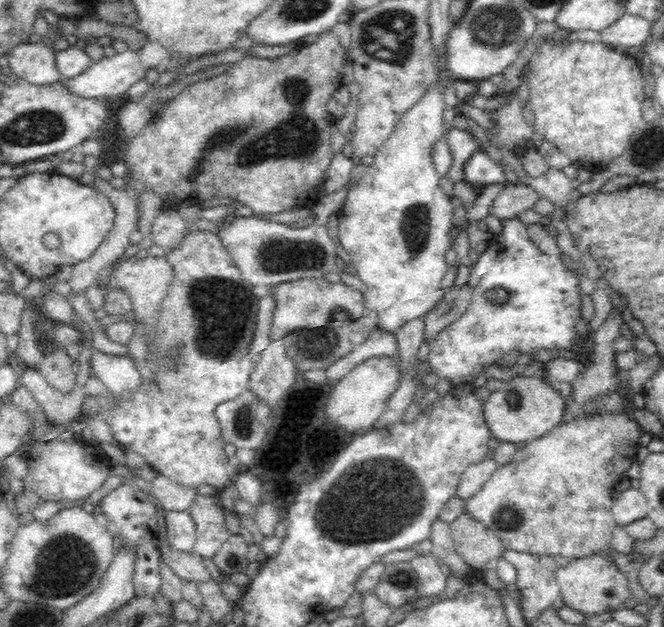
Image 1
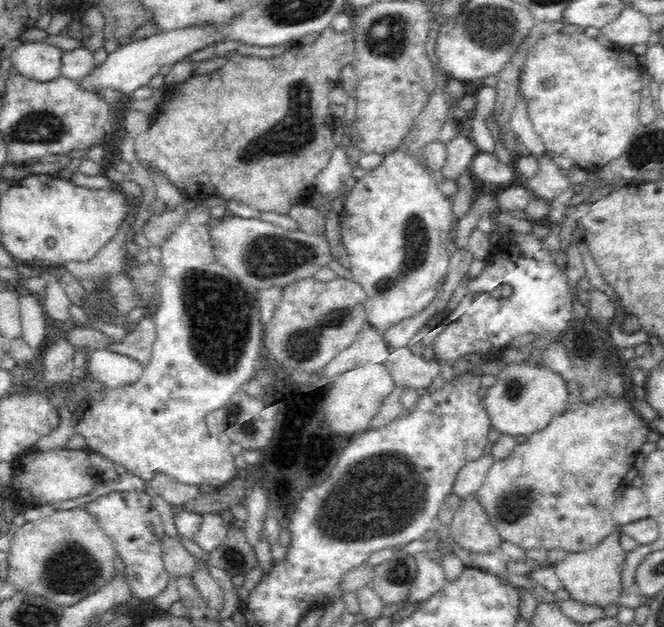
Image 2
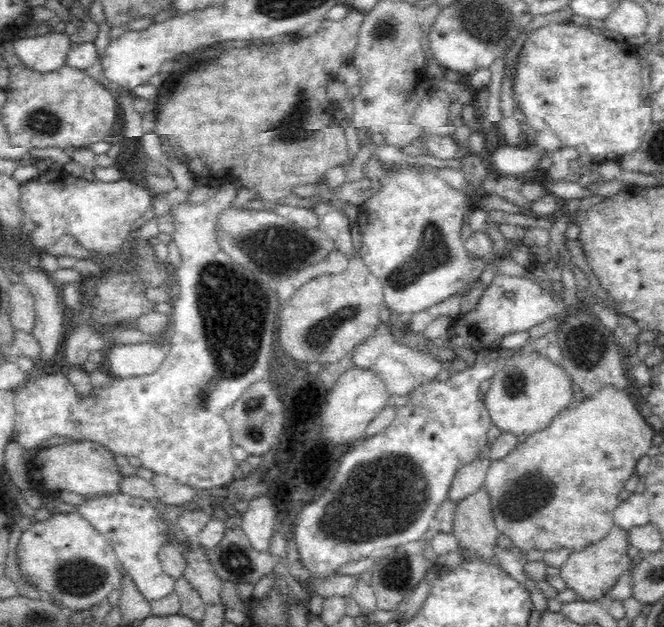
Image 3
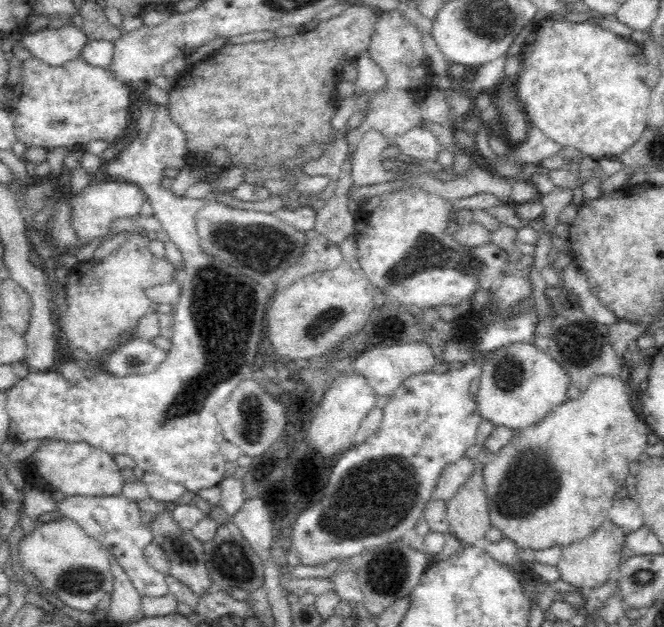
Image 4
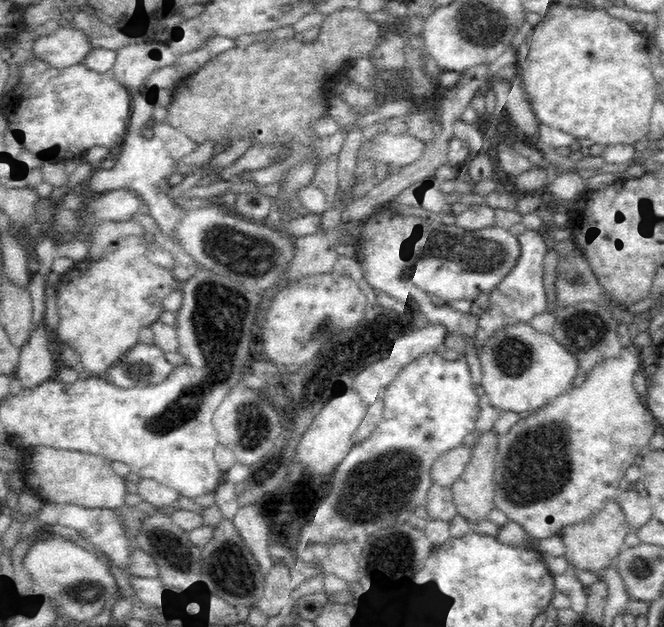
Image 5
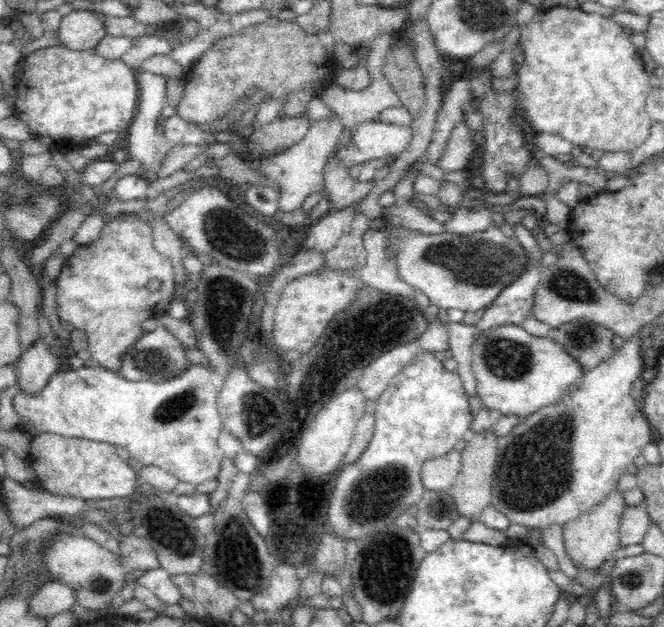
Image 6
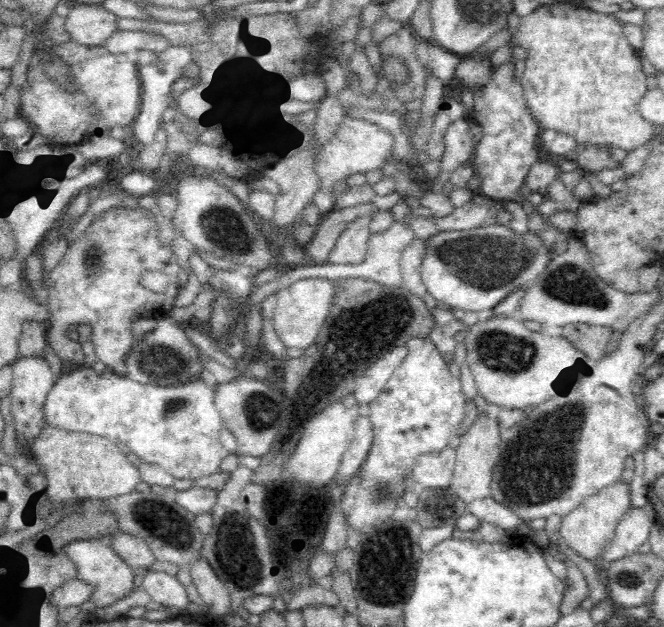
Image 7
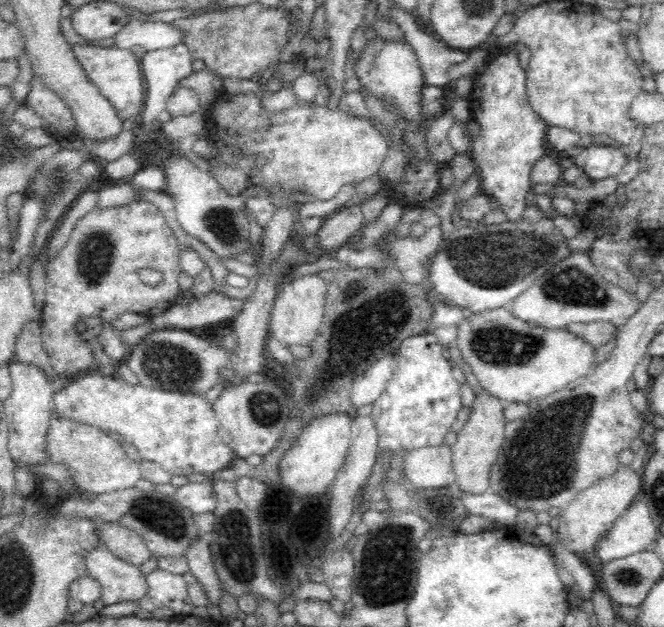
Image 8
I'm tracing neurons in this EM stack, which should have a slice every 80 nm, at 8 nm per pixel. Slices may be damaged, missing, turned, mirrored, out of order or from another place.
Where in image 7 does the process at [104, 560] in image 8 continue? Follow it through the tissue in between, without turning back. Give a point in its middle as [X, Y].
[96, 563]

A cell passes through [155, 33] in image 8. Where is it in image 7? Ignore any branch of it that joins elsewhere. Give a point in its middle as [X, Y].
[122, 42]

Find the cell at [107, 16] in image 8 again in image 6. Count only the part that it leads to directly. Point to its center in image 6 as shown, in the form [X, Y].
[82, 31]

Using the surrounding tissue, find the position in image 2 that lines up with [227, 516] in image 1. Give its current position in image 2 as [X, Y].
[227, 513]

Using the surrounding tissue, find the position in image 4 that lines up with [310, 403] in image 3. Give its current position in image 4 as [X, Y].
[302, 404]

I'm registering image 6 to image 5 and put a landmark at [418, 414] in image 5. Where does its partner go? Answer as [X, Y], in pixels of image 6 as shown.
[414, 423]

